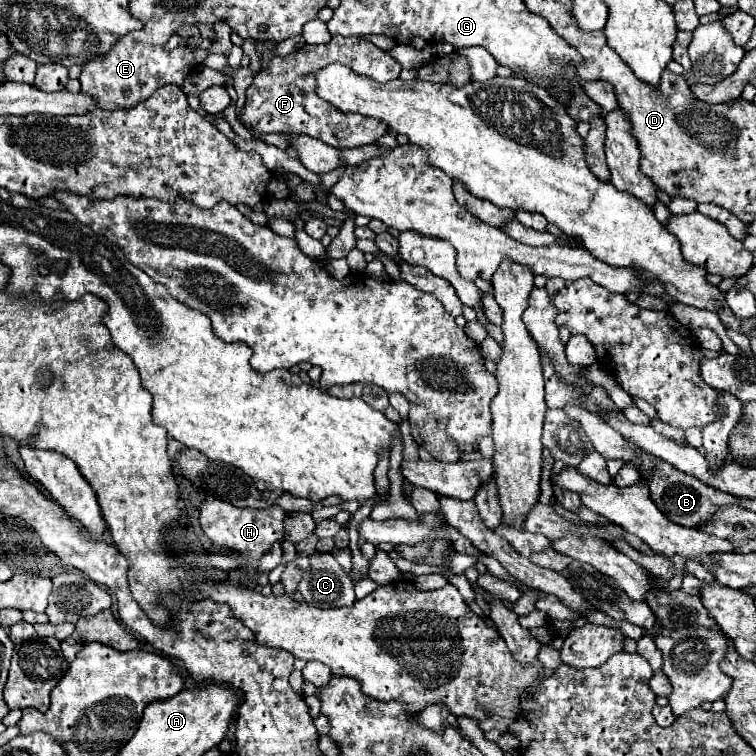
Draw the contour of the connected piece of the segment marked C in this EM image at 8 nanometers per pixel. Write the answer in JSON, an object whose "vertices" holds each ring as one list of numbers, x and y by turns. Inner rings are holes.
{"vertices":[[330,553,310,555,310,569,304,573,298,591,308,605,318,609,352,607,356,601,354,581]]}

